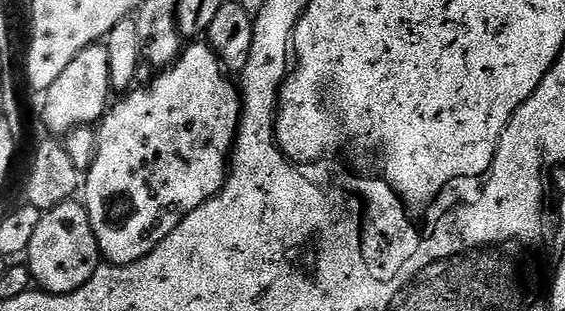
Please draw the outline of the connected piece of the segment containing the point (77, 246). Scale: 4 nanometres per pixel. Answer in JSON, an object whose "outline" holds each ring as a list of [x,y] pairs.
{"outline":[[[73,199],[58,207],[41,212],[38,228],[34,230],[34,239],[30,239],[30,247],[26,254],[26,266],[31,280],[37,290],[45,293],[73,293],[82,287],[94,275],[94,271],[102,264],[100,248],[96,246],[96,236],[87,211],[79,200]]]}

